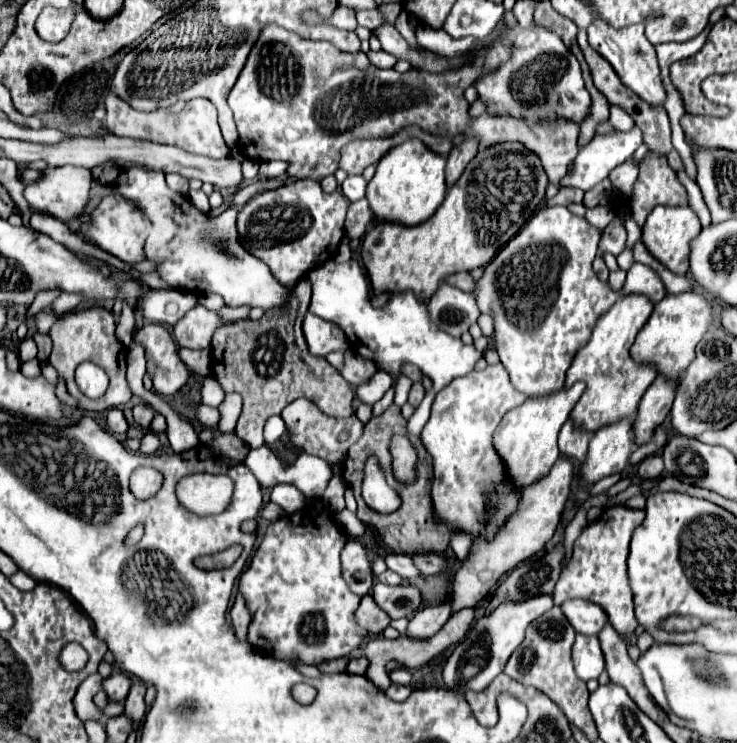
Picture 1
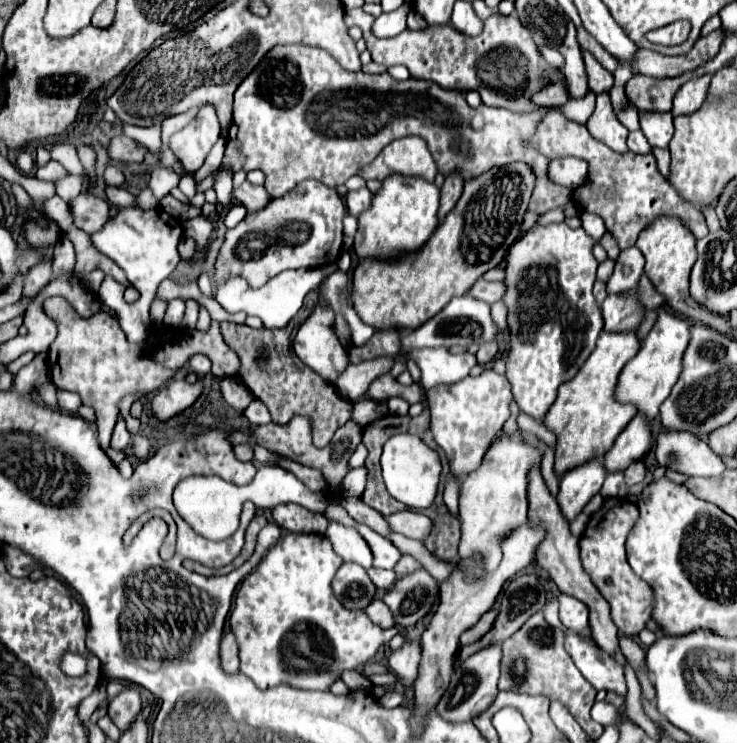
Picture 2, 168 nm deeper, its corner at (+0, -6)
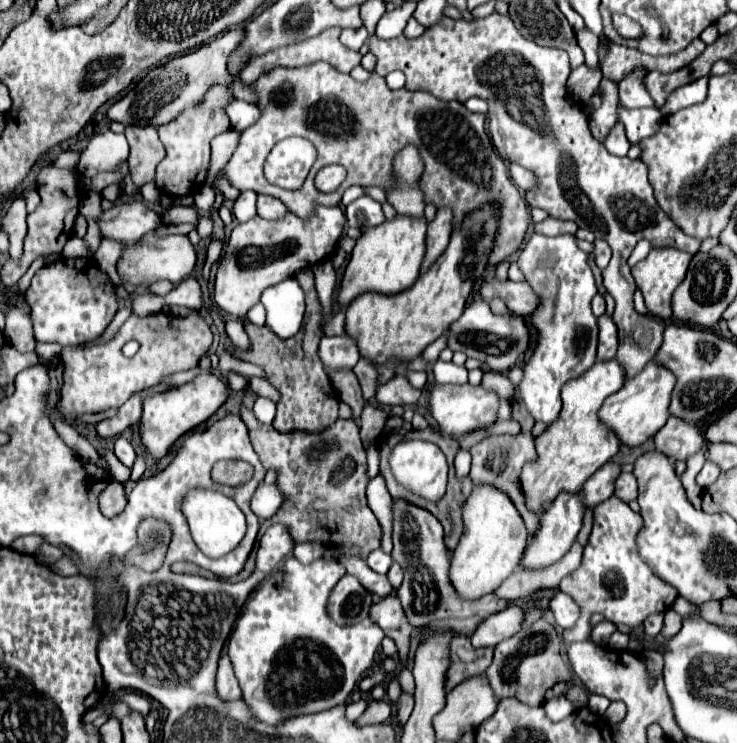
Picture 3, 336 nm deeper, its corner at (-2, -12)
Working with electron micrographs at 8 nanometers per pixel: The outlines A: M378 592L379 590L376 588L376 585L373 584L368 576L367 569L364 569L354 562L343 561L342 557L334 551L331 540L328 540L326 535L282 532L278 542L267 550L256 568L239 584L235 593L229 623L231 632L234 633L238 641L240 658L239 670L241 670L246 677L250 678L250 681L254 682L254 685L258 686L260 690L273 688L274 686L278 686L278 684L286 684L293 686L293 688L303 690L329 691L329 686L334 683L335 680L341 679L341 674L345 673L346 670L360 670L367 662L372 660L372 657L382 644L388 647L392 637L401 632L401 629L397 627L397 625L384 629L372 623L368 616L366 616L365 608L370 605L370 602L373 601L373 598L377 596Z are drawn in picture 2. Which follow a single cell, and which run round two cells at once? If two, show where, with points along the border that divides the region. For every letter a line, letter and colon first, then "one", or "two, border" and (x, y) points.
A: two, border (343, 561), (333, 575), (330, 583), (331, 590), (346, 608), (364, 611)

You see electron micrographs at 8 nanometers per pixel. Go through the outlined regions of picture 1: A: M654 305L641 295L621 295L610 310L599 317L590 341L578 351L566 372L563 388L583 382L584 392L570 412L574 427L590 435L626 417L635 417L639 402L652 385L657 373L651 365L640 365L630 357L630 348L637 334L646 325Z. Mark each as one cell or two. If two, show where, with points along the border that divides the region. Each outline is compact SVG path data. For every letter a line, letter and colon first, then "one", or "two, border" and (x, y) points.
A: one

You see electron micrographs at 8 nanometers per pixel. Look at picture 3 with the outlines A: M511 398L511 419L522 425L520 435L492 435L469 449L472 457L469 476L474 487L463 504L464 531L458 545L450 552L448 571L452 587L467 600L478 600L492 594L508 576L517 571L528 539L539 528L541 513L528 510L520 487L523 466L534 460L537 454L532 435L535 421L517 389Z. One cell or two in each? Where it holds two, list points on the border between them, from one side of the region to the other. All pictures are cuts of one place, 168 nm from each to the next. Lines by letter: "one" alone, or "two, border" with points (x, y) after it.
A: two, border (474, 485), (492, 484), (503, 491), (517, 510), (530, 535)

